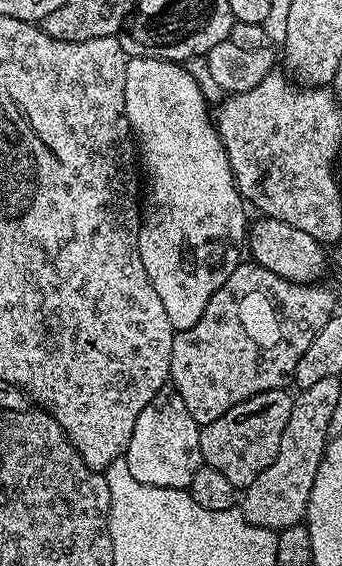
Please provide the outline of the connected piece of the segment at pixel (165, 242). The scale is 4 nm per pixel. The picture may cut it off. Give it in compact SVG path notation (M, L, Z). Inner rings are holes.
M130 58L126 63L126 79L124 80L124 108L130 121L130 129L136 139L136 146L140 154L140 166L144 171L144 205L142 211L142 227L138 233L140 244L140 260L144 260L144 272L148 272L148 280L156 288L156 296L164 304L164 312L168 312L168 320L175 332L192 328L200 316L204 316L204 308L208 308L208 300L232 276L232 272L244 258L244 243L248 238L248 221L246 222L247 203L238 190L236 180L232 176L232 168L228 164L228 156L224 152L224 144L214 128L211 111L206 111L208 101L196 80L179 63L166 62L163 58Z

